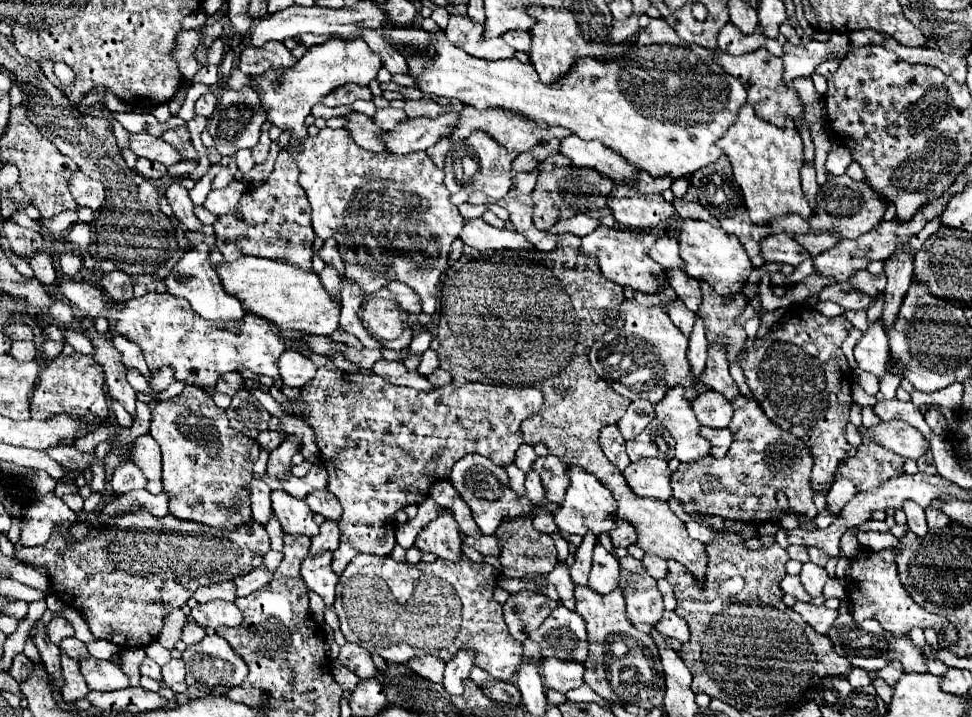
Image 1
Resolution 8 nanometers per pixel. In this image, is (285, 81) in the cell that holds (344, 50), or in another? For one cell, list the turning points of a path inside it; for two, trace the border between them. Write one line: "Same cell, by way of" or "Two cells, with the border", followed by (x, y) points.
Same cell, by way of (317, 65)

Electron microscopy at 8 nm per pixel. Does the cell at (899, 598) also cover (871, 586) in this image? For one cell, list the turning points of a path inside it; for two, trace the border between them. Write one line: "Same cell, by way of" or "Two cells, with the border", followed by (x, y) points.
Same cell, by way of (873, 589)

